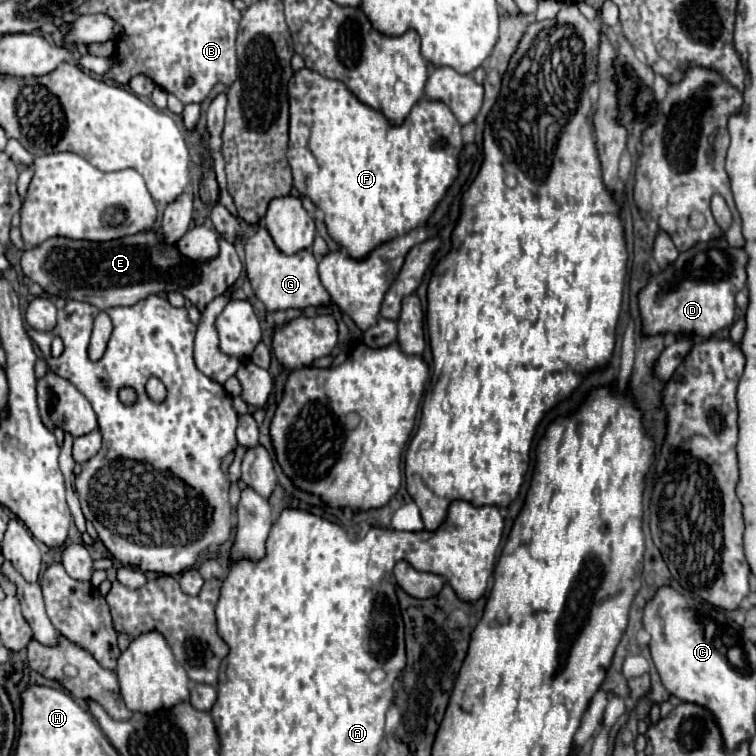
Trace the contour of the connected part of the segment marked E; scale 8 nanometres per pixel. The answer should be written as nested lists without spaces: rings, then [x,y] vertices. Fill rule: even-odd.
[[[152,230],[108,242],[54,236],[36,248],[26,248],[20,266],[22,272],[48,294],[66,300],[82,300],[100,310],[110,306],[132,306],[152,294],[168,294],[172,288],[182,292],[198,310],[204,310],[204,306],[232,286],[242,272],[240,256],[226,240],[220,240],[220,254],[216,258],[196,262],[180,256],[176,246],[166,244],[164,238]]]

